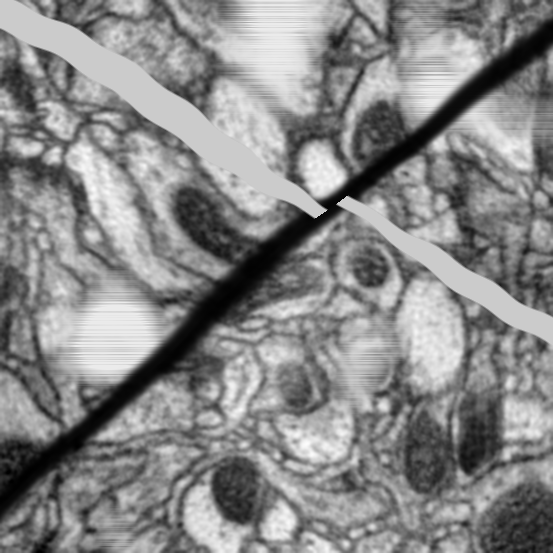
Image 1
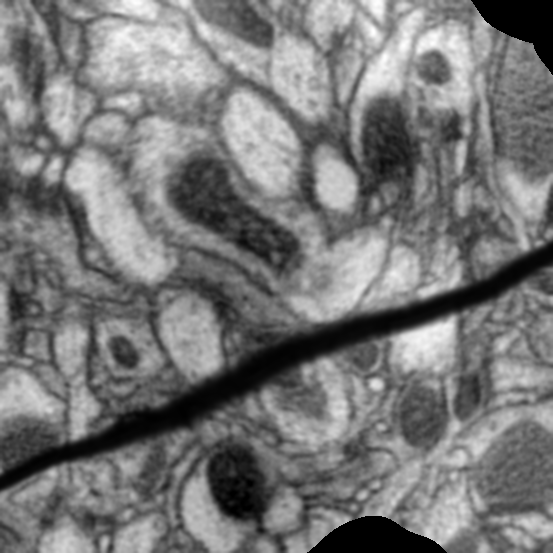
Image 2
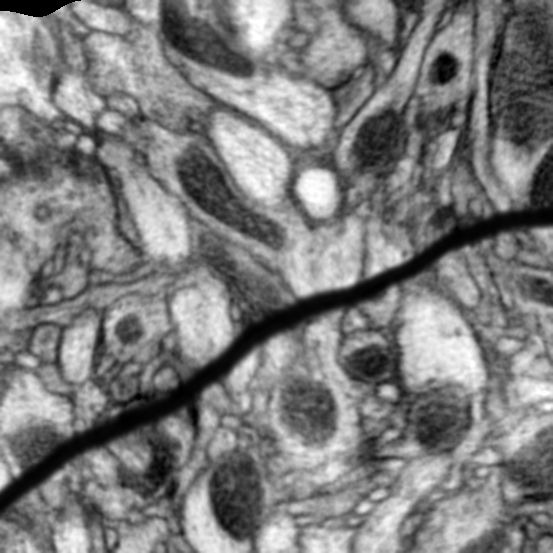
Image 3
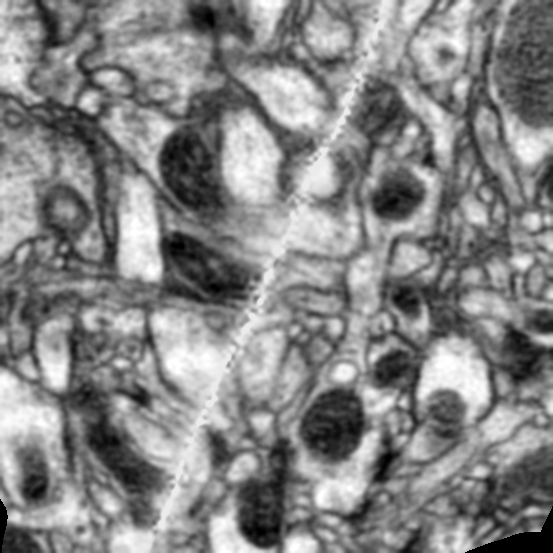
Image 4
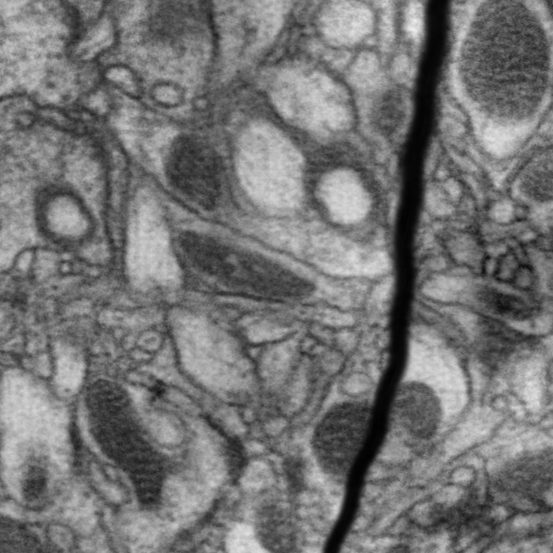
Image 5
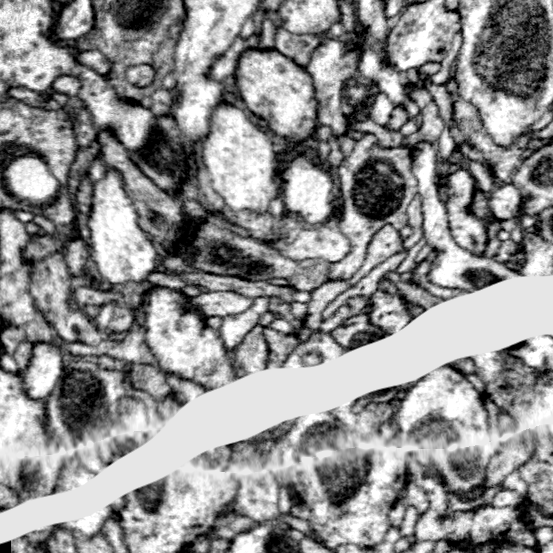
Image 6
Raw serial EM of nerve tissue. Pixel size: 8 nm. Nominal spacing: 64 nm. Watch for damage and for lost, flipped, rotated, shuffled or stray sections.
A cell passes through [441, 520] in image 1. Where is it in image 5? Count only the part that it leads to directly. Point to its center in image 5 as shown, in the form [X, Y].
[464, 477]

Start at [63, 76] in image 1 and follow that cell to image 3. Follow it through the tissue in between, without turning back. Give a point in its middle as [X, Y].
[73, 48]

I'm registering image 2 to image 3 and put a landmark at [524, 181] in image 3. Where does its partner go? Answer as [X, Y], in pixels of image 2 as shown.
[540, 200]

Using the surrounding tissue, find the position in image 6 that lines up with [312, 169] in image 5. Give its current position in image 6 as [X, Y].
[276, 158]

